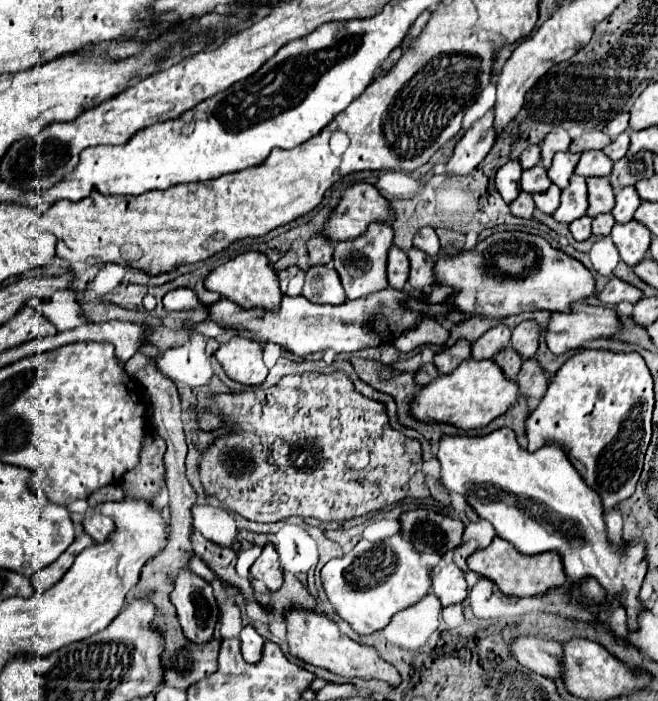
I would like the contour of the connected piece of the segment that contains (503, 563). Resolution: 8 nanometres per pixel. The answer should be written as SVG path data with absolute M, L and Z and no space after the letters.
M494 538L488 548L476 550L472 556L466 560L468 568L488 580L492 580L498 590L508 596L508 598L528 598L528 596L540 596L546 594L548 590L564 586L564 568L560 564L560 556L556 552L546 552L546 554L536 554L536 556L520 556L512 544L508 544L502 538Z

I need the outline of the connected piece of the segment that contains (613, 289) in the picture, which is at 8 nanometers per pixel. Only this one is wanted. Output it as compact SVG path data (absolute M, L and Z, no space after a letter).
M612 278L606 284L606 288L598 294L598 300L602 304L610 304L610 306L620 304L620 302L632 302L632 304L636 304L640 298L642 298L642 292L638 288L626 284L626 282L618 280L618 278Z

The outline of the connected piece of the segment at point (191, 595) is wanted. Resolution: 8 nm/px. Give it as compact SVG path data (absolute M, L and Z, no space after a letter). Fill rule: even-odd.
M180 572L172 590L172 604L176 606L182 634L194 644L206 644L212 640L212 632L218 622L218 606L212 586L192 574ZM210 604L210 610L204 610Z

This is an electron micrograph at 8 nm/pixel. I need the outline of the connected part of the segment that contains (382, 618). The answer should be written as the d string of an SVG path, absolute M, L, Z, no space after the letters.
M396 534L396 536L390 536L390 538L374 542L374 544L368 540L360 540L352 548L352 552L326 562L322 568L322 584L324 584L328 600L336 608L338 616L342 620L346 620L356 634L372 634L372 632L378 632L384 626L388 626L388 622L392 620L394 614L420 602L430 590L430 576L428 576L428 568L420 560L420 552L412 546L412 542L404 540L400 534Z

